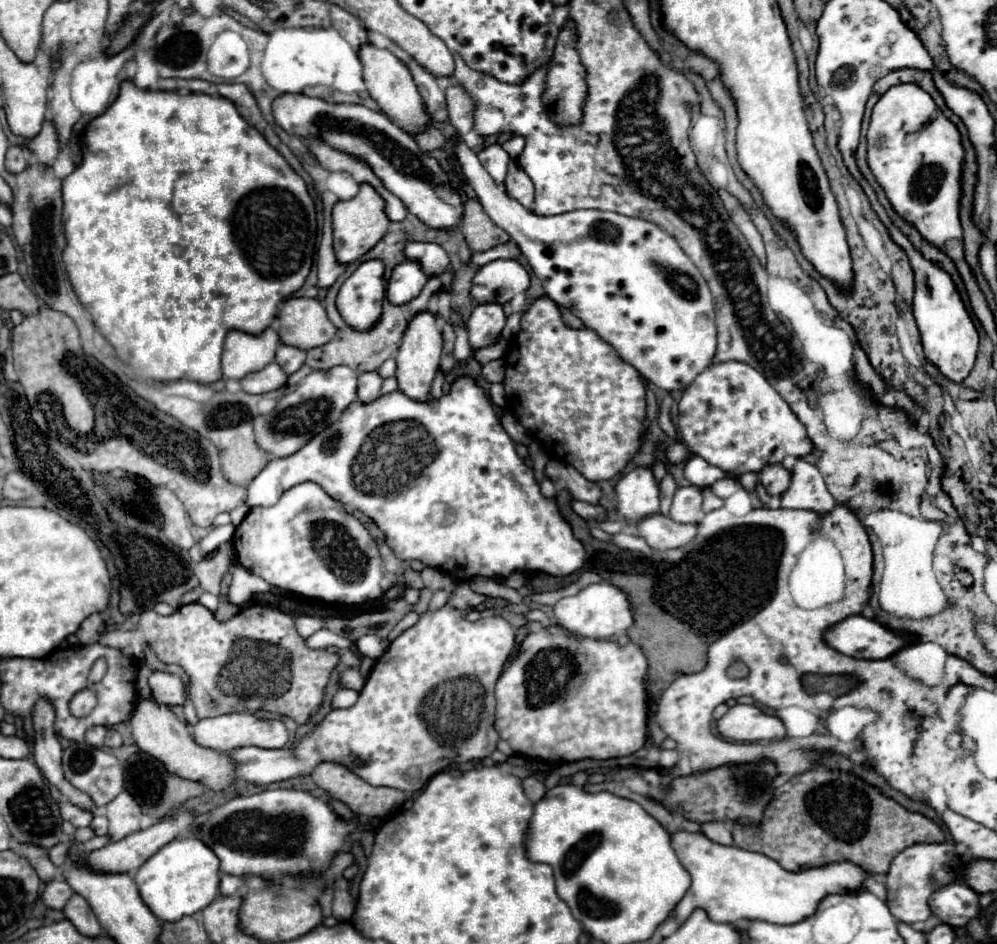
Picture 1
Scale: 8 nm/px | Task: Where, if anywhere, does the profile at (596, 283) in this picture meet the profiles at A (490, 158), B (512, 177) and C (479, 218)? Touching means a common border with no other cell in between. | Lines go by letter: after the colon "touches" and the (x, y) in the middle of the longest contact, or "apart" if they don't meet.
A: touches (487, 170)
B: touches (515, 199)
C: touches (492, 219)

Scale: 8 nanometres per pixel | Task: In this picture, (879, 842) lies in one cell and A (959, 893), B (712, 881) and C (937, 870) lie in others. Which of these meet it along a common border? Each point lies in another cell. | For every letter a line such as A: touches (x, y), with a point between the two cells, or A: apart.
A: apart
B: touches (802, 869)
C: touches (909, 846)

